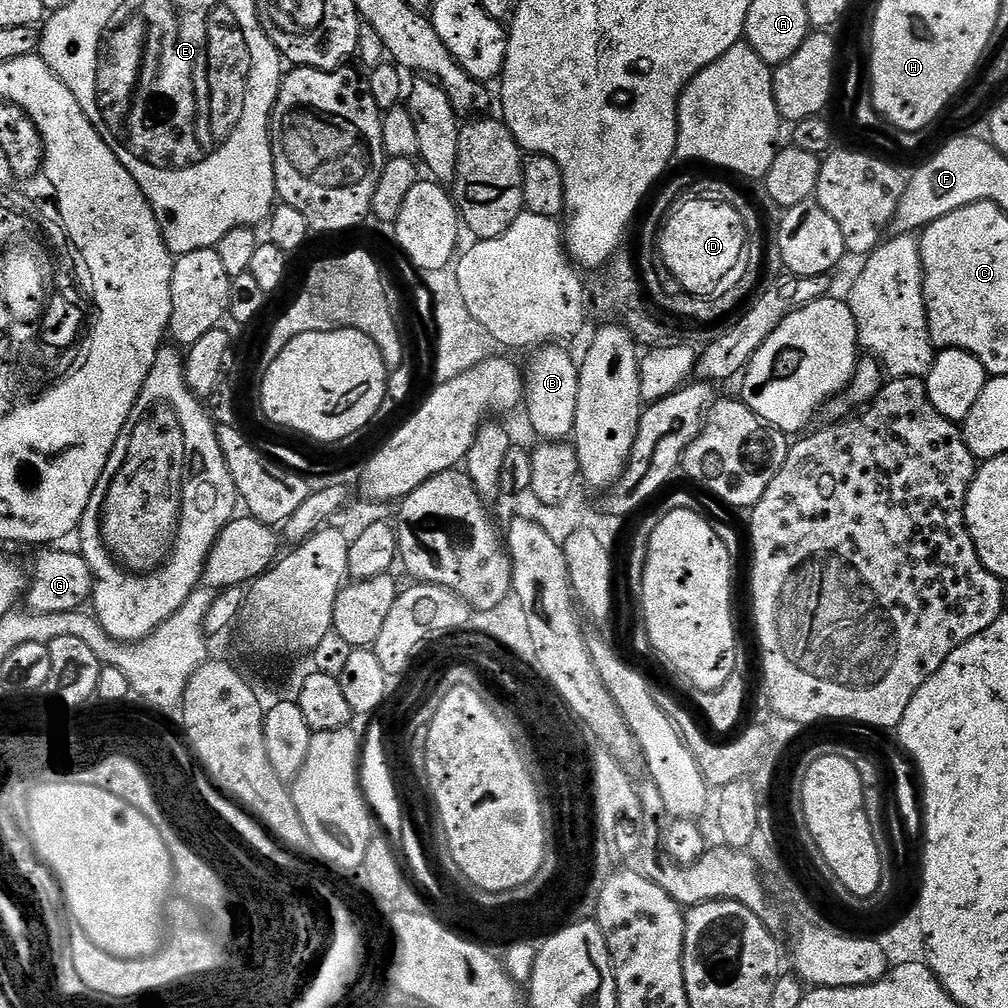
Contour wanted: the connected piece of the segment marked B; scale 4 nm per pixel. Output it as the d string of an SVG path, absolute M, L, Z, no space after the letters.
M544 346L536 353L536 357L526 364L526 409L528 420L534 431L544 442L564 442L576 431L576 411L578 410L578 390L580 389L580 370L577 361L572 361L568 352L563 352L560 346Z

